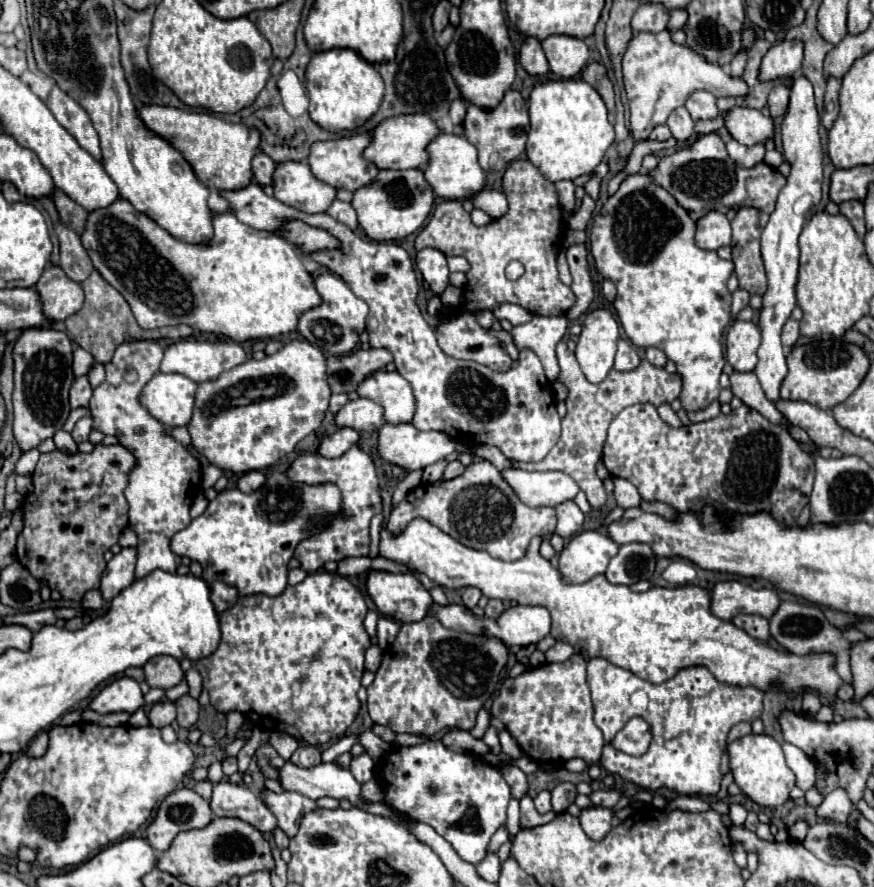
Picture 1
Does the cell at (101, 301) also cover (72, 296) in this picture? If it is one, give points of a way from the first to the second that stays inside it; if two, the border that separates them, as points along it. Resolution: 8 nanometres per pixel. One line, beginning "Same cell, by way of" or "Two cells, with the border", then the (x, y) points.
Two cells, with the border (62, 324), (63, 321), (66, 321), (66, 318), (76, 314), (84, 305), (85, 294), (81, 283)

